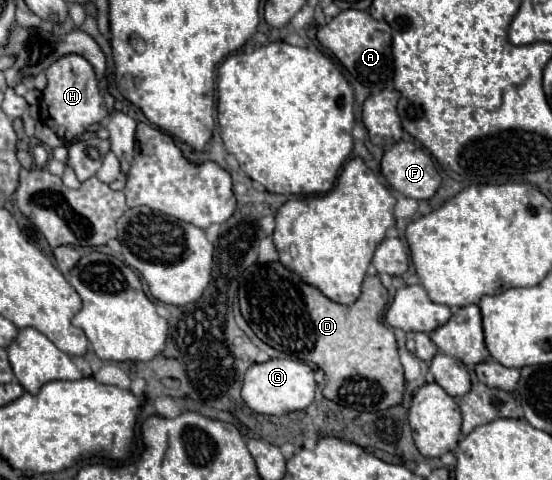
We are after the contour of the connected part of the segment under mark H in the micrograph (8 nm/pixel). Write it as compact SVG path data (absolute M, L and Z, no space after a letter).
M67 54L67 56L59 58L45 70L45 76L47 76L47 86L43 90L41 108L51 118L49 124L53 126L55 134L61 140L73 140L73 138L81 136L91 124L105 120L107 108L105 108L101 92L99 92L93 66L83 56Z

